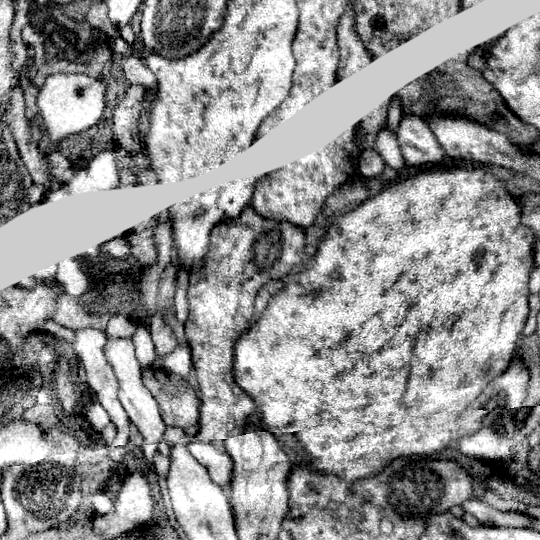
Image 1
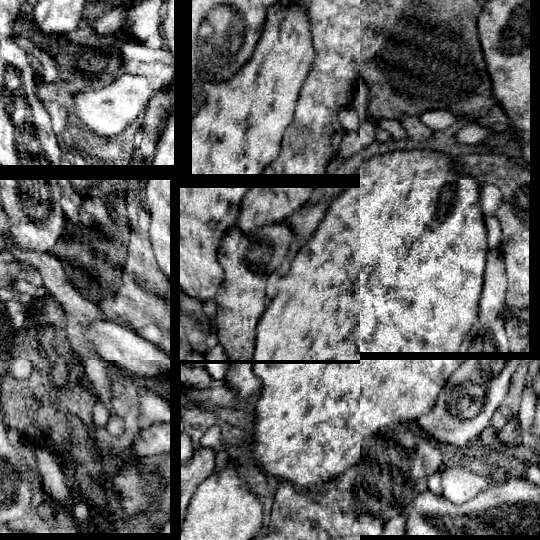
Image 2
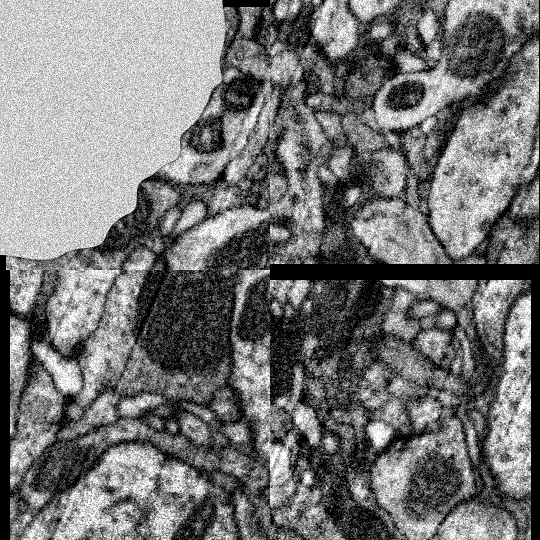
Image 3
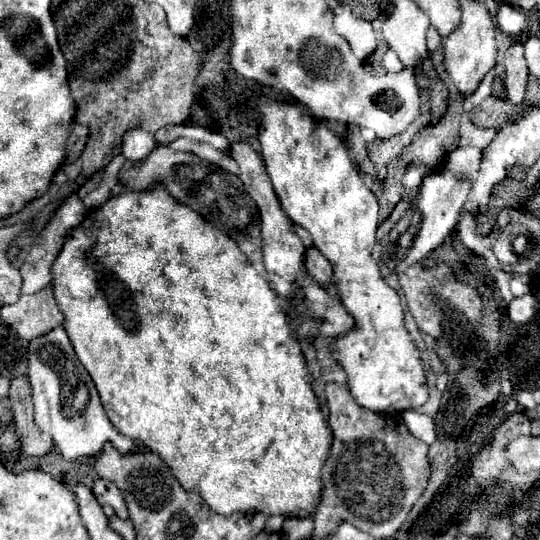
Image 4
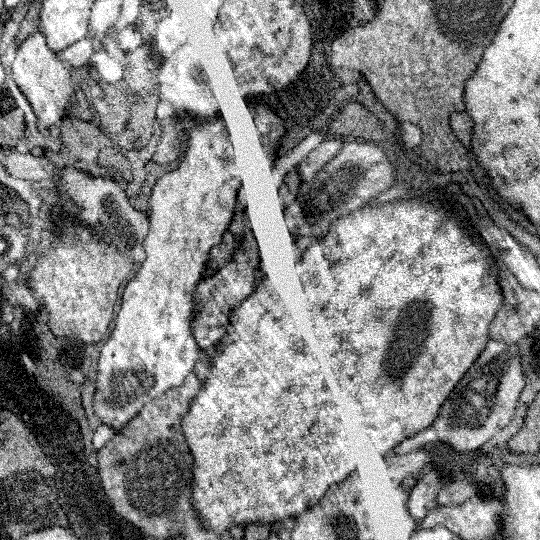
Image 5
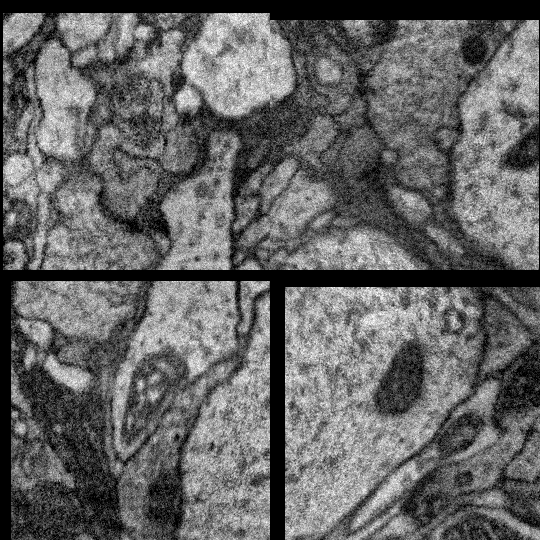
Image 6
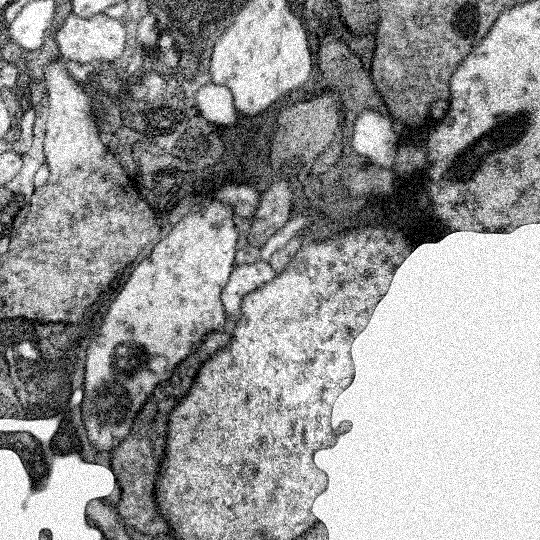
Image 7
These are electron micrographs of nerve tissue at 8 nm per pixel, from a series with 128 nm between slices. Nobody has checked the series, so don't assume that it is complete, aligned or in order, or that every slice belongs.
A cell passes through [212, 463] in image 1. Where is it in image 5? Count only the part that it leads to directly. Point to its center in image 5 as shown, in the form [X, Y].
[152, 347]

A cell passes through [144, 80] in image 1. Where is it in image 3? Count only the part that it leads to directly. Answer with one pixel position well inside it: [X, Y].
[407, 63]

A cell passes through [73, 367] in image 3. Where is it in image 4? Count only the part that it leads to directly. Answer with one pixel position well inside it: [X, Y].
[282, 34]

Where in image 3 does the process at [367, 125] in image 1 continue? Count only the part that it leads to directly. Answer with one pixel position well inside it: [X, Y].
[103, 412]

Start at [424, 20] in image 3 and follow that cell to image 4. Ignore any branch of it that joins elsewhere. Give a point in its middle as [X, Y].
[360, 35]

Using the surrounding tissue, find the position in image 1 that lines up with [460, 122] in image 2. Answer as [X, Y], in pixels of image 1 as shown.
[485, 154]

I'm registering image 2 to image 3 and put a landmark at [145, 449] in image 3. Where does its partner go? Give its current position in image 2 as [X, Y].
[386, 171]

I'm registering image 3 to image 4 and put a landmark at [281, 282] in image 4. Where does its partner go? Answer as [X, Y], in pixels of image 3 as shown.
[516, 290]

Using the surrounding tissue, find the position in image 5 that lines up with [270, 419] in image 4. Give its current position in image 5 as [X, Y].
[254, 419]

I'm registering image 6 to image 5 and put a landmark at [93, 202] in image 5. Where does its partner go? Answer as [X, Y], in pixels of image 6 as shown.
[105, 215]

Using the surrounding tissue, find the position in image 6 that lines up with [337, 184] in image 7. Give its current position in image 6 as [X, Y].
[320, 194]

